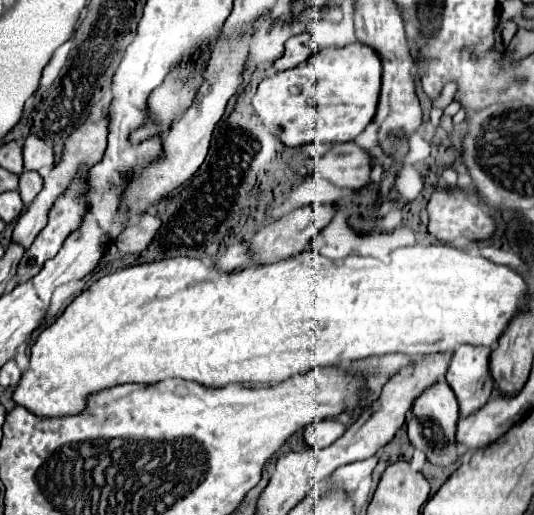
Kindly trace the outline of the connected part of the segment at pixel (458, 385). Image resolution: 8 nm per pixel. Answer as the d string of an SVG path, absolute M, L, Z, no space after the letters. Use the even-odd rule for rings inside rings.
M468 344L452 354L446 380L456 394L462 418L480 410L494 392L492 376L488 372L488 356L488 348Z

